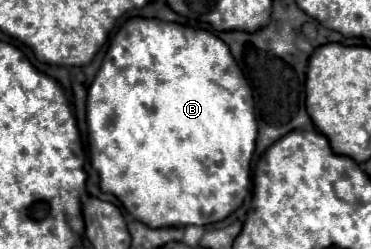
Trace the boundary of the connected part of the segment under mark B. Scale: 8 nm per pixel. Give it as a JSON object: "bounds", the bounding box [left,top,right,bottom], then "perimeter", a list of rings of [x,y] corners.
{"bounds":[86,18,258,228],"perimeter":[[[130,18],[126,20],[120,30],[116,32],[110,50],[106,52],[104,64],[100,66],[86,100],[86,116],[88,116],[88,144],[90,144],[90,158],[92,166],[100,176],[100,188],[104,192],[112,192],[122,206],[142,224],[150,228],[162,228],[162,226],[206,226],[218,220],[224,220],[228,214],[232,214],[250,192],[251,185],[251,160],[254,154],[254,144],[258,133],[257,118],[254,112],[254,100],[252,90],[248,88],[248,82],[244,80],[244,74],[240,72],[240,66],[232,58],[228,46],[212,36],[206,30],[188,28],[176,22],[164,22],[158,18]]]}

